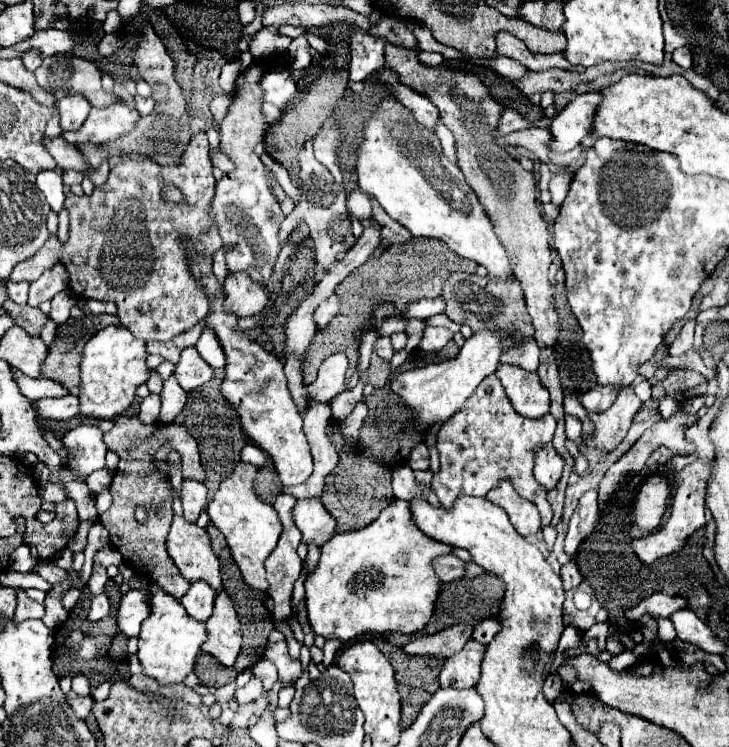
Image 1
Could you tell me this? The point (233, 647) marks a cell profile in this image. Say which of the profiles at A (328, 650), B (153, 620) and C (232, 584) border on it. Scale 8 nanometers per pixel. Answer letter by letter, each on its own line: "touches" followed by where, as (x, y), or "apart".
A: apart
B: touches (206, 636)
C: touches (238, 620)

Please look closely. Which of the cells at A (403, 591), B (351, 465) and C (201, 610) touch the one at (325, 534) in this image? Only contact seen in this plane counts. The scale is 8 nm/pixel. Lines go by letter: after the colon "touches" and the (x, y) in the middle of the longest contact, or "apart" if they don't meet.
A: touches (329, 540)
B: touches (329, 513)
C: apart

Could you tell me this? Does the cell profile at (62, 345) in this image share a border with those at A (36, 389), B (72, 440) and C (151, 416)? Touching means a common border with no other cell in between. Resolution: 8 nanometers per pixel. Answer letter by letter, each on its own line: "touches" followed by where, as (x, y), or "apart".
A: touches (57, 382)
B: apart
C: apart

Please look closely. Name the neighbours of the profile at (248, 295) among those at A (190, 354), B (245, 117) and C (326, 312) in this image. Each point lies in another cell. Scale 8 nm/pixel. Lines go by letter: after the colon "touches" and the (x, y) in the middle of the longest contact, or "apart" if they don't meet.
A: apart
B: touches (248, 275)
C: apart

